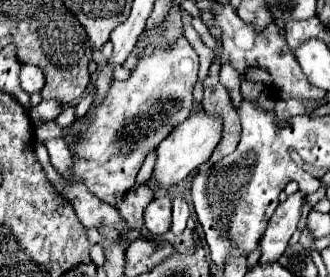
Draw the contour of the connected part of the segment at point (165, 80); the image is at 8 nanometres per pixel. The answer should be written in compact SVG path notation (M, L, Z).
M180 36L176 42L156 48L152 54L144 54L138 58L136 66L130 70L128 80L112 80L110 90L102 104L90 108L82 118L78 118L74 126L74 134L68 136L68 150L72 156L72 178L76 182L82 182L94 196L98 196L102 202L116 206L124 200L124 194L134 186L136 174L144 162L144 158L162 142L162 138L168 138L172 130L190 118L194 108L194 96L192 90L196 86L198 78L198 54L186 40L186 36Z

